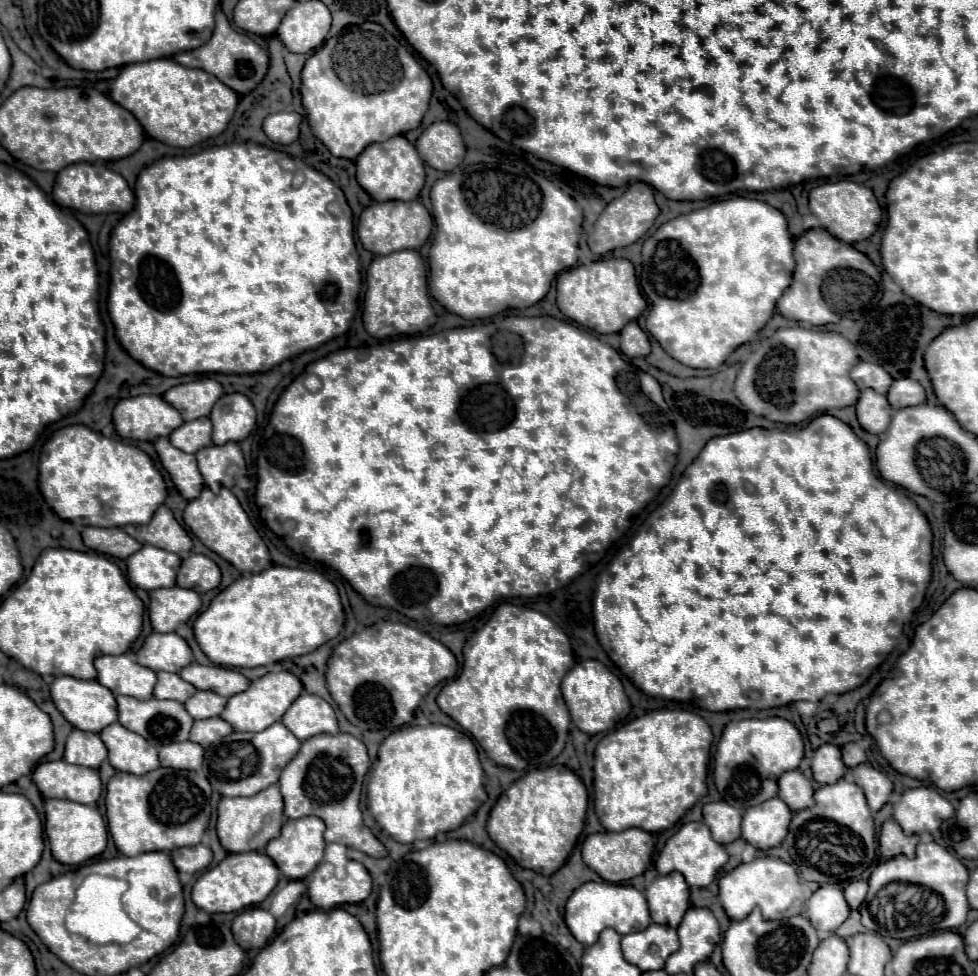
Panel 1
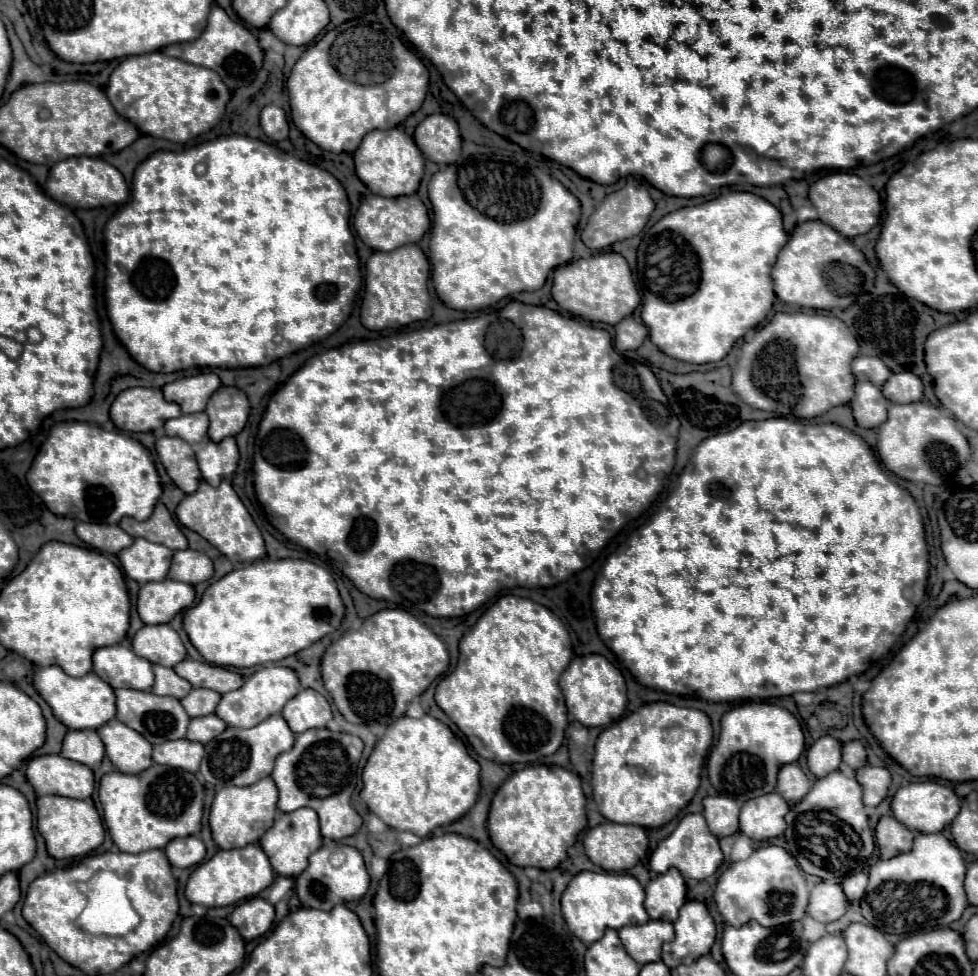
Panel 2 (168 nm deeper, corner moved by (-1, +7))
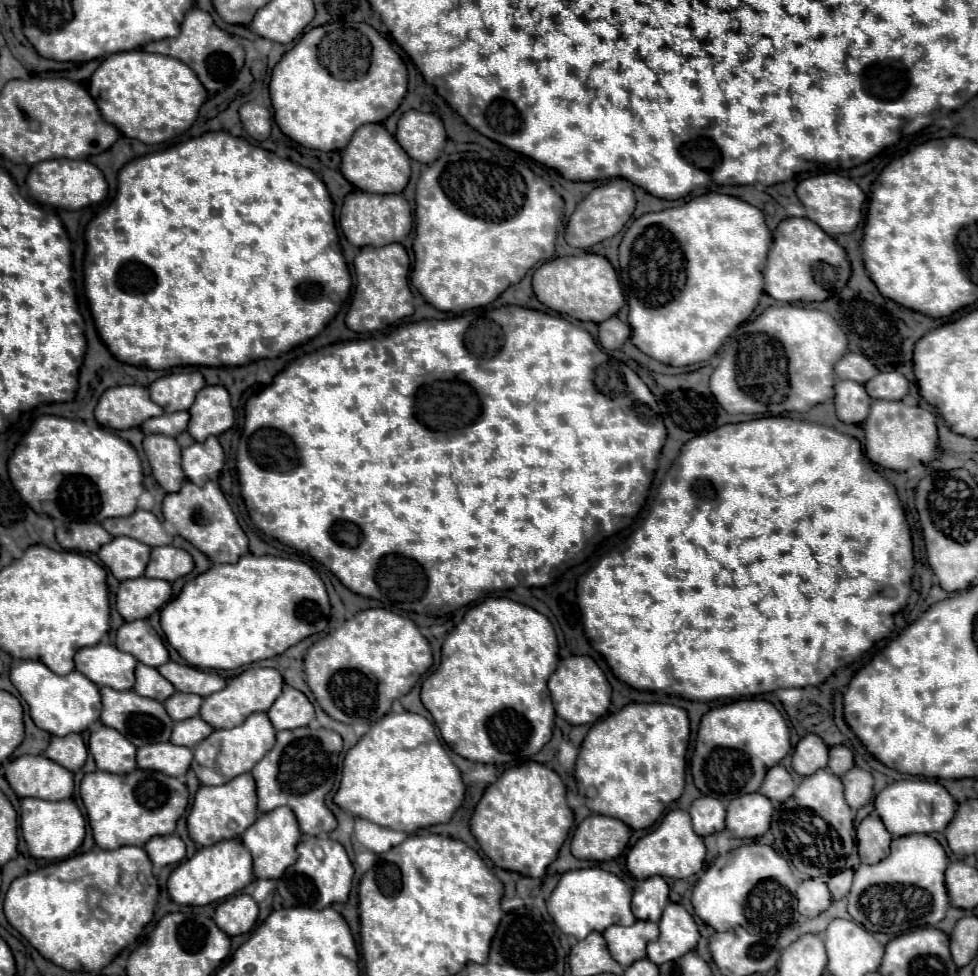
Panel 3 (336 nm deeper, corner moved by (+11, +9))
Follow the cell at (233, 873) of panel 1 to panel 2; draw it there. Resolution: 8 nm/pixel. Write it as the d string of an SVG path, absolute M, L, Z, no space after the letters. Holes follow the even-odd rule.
M251 843L241 849L229 849L229 851L217 851L209 861L201 863L189 877L185 887L185 897L191 903L199 903L205 907L225 907L233 905L241 899L255 897L263 889L267 889L275 879L273 867L269 865L269 859L265 857L265 851L259 843Z

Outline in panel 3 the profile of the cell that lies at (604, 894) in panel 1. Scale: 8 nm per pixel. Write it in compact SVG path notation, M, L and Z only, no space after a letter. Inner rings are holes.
M599 867L563 873L551 897L547 899L547 911L553 917L555 925L565 935L573 935L575 939L585 939L591 931L603 933L605 927L611 927L613 923L635 923L635 915L631 913L629 887L617 875L607 873Z

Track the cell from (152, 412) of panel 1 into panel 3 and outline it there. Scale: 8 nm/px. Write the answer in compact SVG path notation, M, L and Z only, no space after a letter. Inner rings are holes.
M139 385L111 387L95 407L95 419L109 429L139 427L143 421L161 413L163 409L149 399L149 389Z

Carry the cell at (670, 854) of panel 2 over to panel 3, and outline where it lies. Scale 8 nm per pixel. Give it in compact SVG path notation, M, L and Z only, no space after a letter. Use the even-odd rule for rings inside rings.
M675 809L675 811L669 811L661 819L661 823L655 831L641 837L629 849L625 865L635 879L647 879L647 877L653 877L653 875L673 877L673 879L687 879L687 877L691 877L691 875L695 875L703 869L703 861L705 861L703 839L693 831L689 813L681 811L681 809Z

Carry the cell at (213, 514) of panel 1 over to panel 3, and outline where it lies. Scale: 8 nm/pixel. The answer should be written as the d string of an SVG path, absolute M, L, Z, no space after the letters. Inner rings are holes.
M185 481L181 491L165 495L163 517L177 529L177 533L183 539L187 539L191 545L195 545L213 563L237 563L239 557L249 553L247 535L239 527L219 485L213 481L207 481L203 487L197 487L195 483Z

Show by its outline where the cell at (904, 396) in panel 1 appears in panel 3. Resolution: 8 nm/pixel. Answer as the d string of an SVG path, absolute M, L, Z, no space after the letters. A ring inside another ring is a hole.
M885 371L865 383L871 399L897 399L901 401L909 393L909 381L897 371Z

